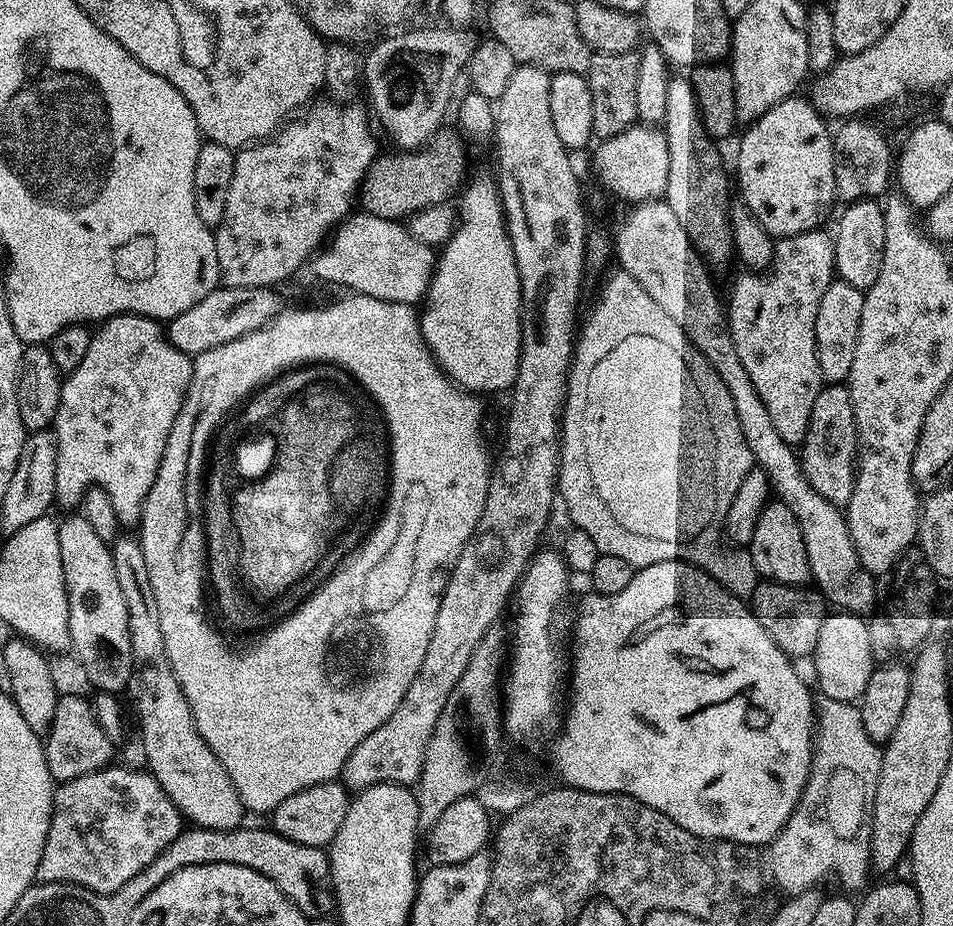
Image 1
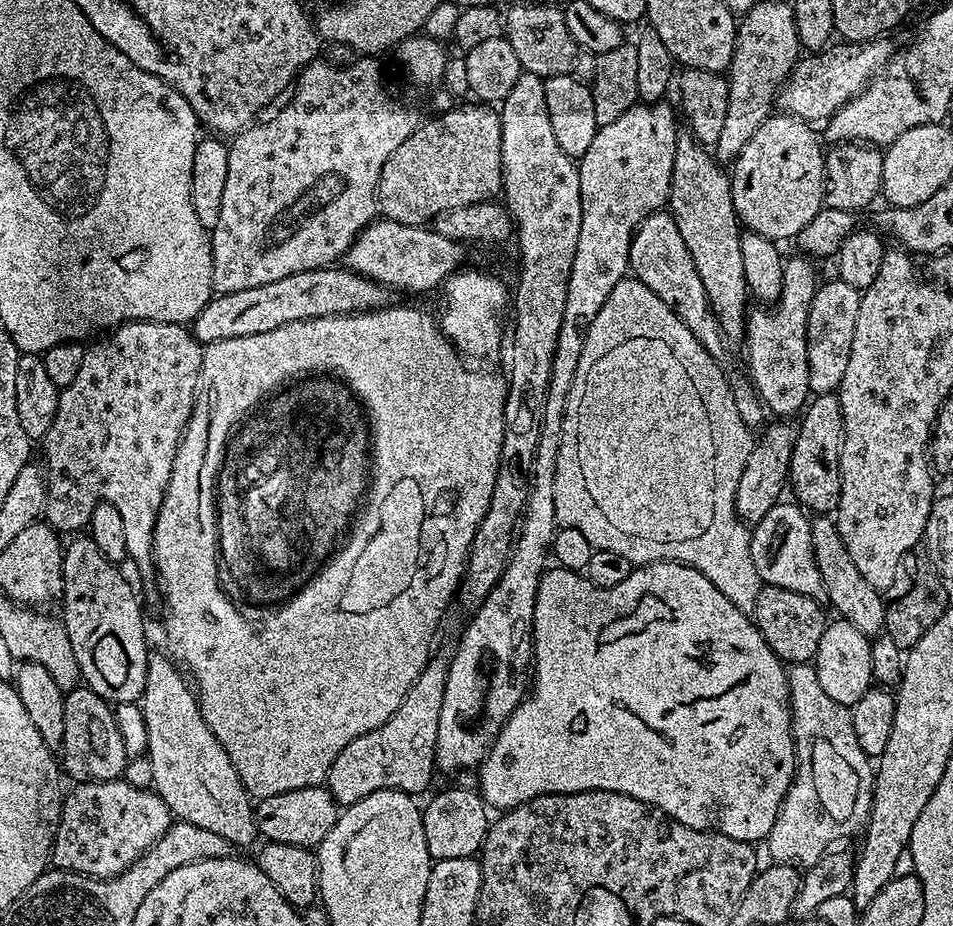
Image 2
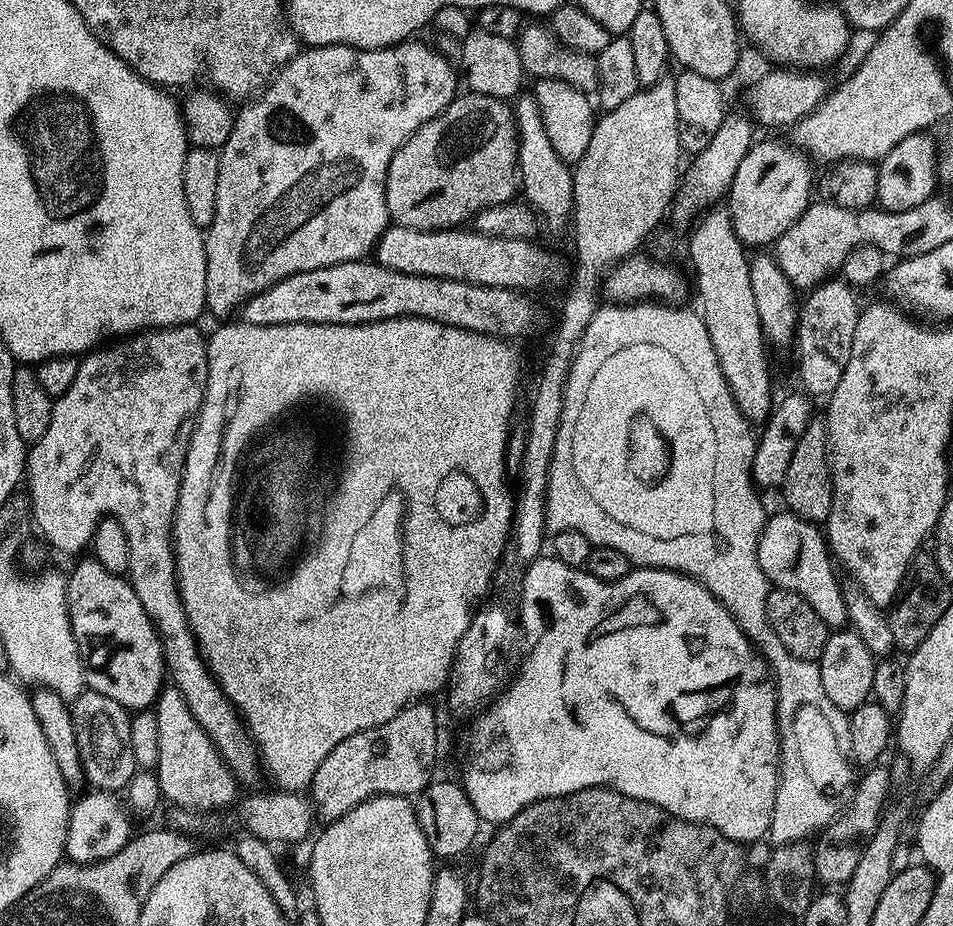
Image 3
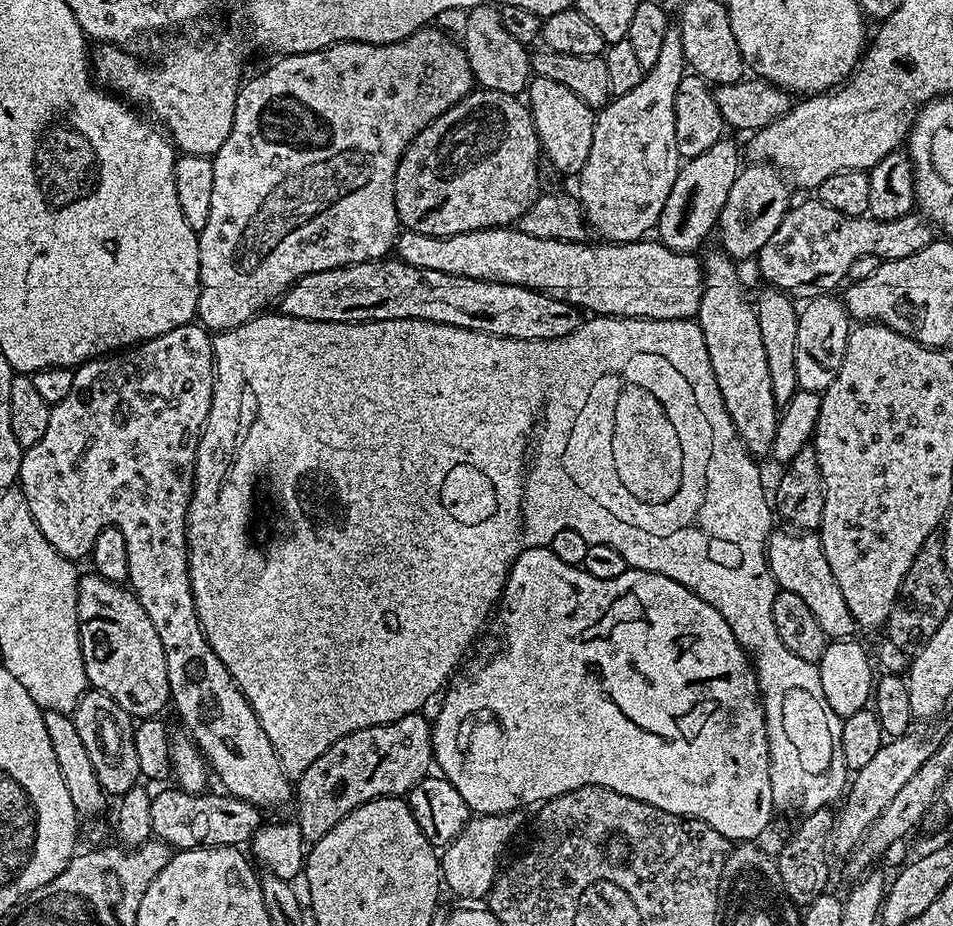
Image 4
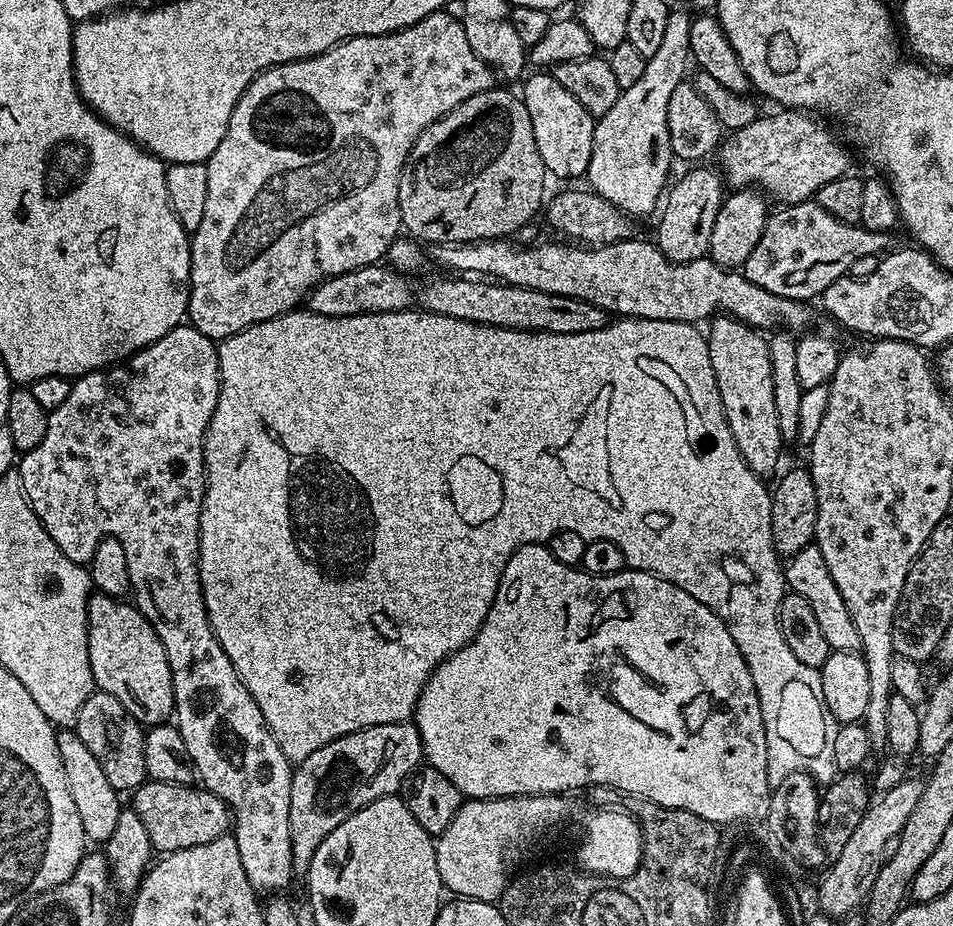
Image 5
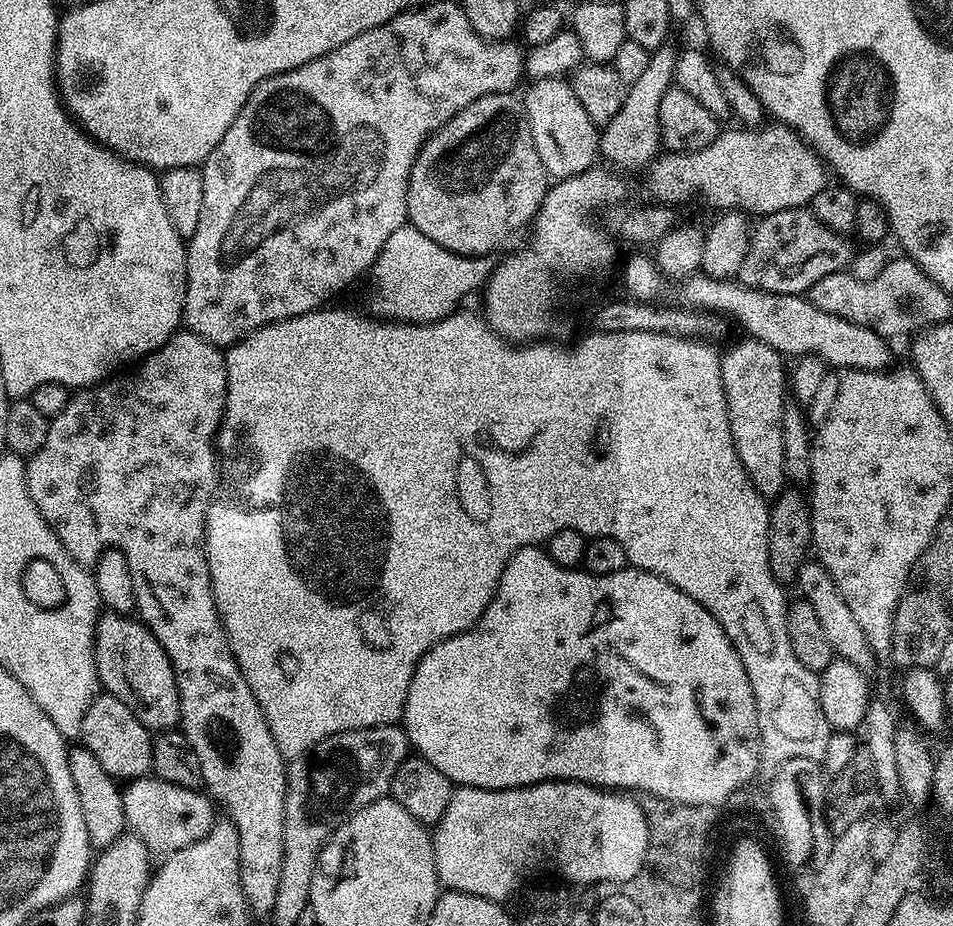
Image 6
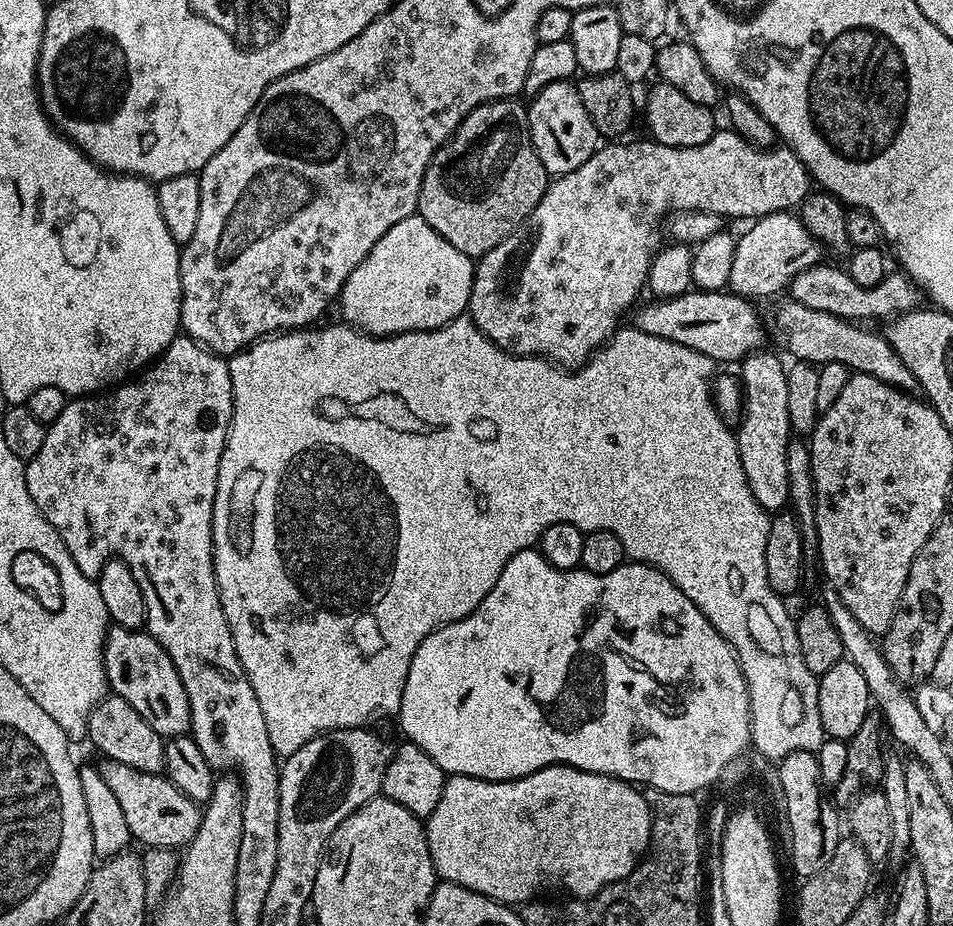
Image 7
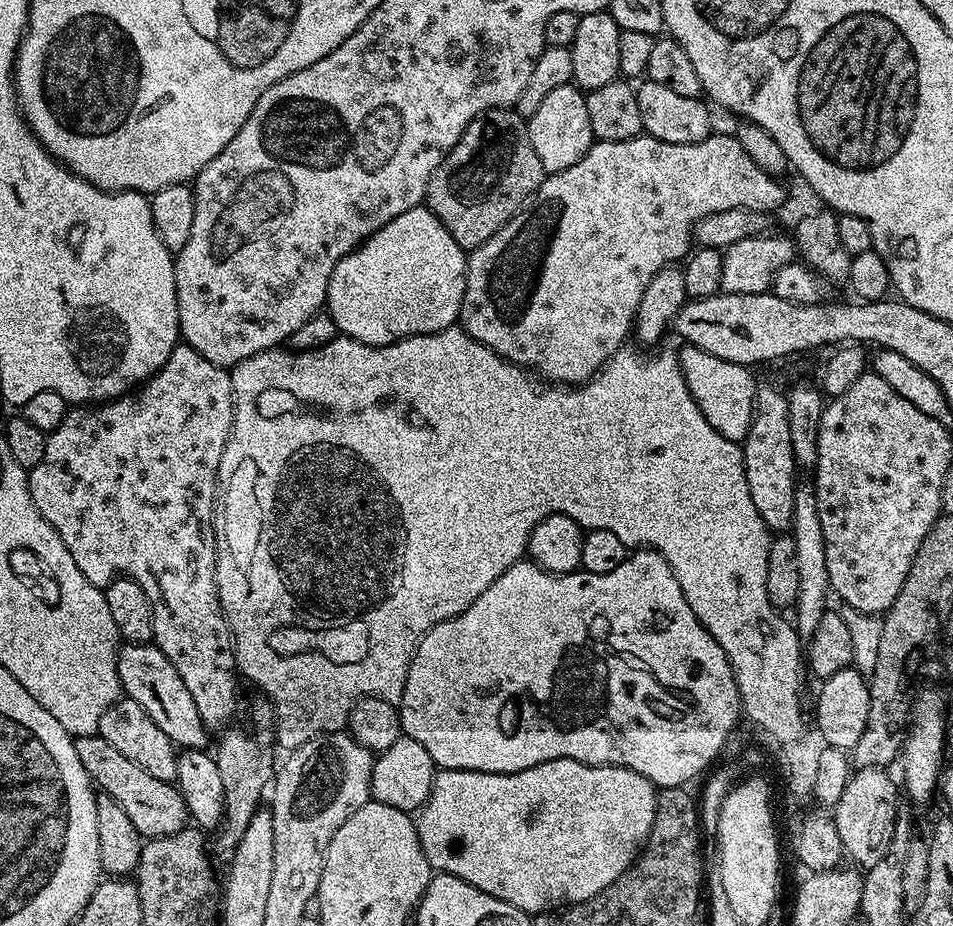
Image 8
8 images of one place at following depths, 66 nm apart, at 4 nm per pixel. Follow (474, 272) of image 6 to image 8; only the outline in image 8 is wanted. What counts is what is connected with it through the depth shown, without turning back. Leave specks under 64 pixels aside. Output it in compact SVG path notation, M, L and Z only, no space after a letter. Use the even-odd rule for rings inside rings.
M427 206L411 208L382 226L371 238L338 262L330 274L326 311L334 318L339 335L381 348L411 336L429 336L453 327L460 319L464 297L464 273L468 271L465 249L450 238L450 230Z

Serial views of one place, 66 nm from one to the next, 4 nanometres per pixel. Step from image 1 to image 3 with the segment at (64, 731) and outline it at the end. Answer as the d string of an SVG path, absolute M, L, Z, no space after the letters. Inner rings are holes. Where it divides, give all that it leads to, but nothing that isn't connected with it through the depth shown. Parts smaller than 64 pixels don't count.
M91 690L81 692L77 700L71 701L70 707L85 781L93 789L113 794L127 788L130 778L134 778L138 770L134 750L130 746L132 716L129 709L118 706L114 698L106 698L106 694Z

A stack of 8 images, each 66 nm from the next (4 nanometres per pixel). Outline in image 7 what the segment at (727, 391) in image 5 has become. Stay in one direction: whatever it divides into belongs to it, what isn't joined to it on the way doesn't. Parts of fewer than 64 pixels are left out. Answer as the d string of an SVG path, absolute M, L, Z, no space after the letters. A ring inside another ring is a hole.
M761 350L759 352L751 352L749 356L745 356L743 360L739 361L738 379L741 387L743 388L743 411L738 417L738 425L735 429L736 441L738 442L738 454L742 458L742 470L746 470L746 482L750 486L750 494L754 494L754 502L758 502L764 507L765 512L775 514L781 510L789 507L790 501L788 498L788 479L786 478L786 450L788 449L788 441L793 439L794 433L792 430L792 423L790 422L790 409L788 408L788 399L786 391L786 374L788 368L783 364L774 353L768 352L769 350Z

